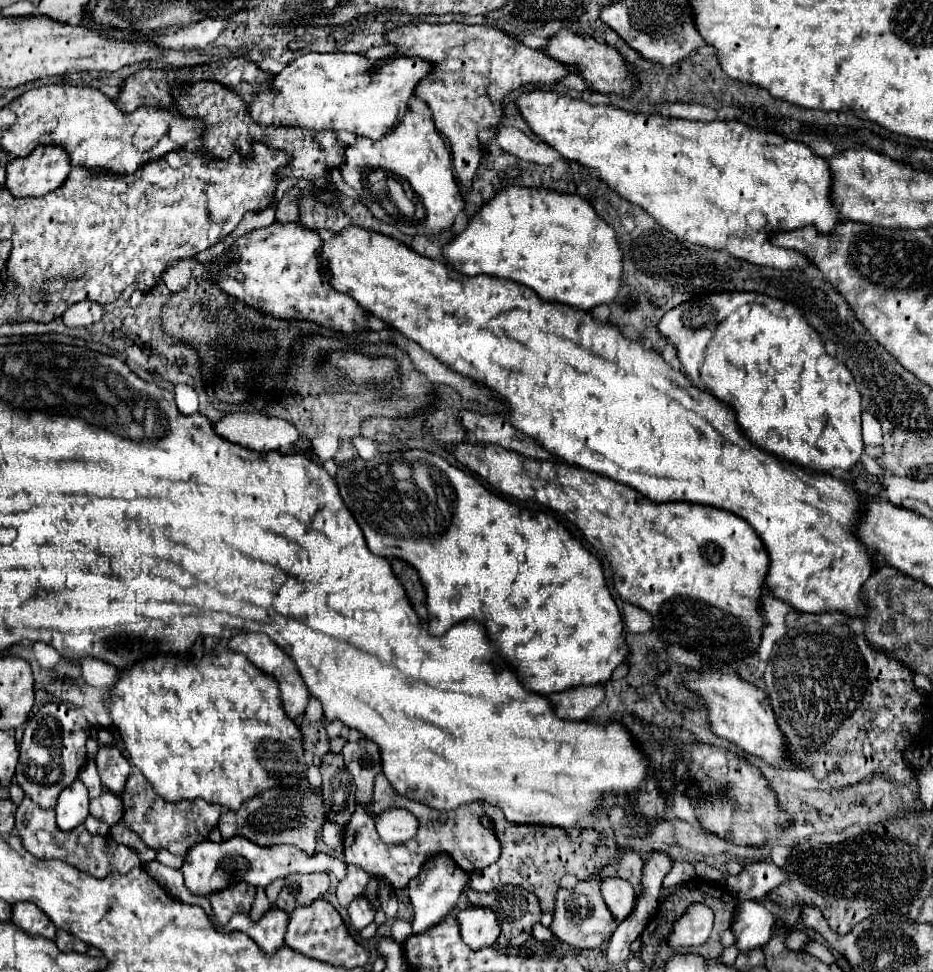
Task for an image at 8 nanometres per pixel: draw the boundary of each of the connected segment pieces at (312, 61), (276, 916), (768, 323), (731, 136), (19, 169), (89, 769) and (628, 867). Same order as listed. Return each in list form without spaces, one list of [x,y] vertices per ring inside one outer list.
[[[309,52],[299,56],[273,76],[267,90],[255,94],[247,104],[249,116],[261,124],[331,132],[345,130],[377,140],[403,120],[409,110],[407,102],[413,98],[413,88],[431,72],[431,64],[421,58],[389,58],[383,68],[371,72],[375,64],[377,60],[345,52]]]
[[[267,910],[267,914],[259,920],[259,922],[253,922],[247,914],[235,914],[233,918],[231,918],[231,922],[225,926],[225,930],[241,930],[241,932],[245,932],[247,936],[251,936],[267,954],[273,954],[273,952],[277,952],[283,944],[285,944],[285,930],[287,930],[287,924],[289,924],[289,914],[285,916],[285,912],[283,910]]]
[[[725,292],[725,294],[705,294],[701,298],[693,302],[685,302],[675,306],[673,310],[669,310],[657,324],[659,334],[663,334],[677,350],[677,358],[683,366],[683,372],[687,374],[687,378],[691,378],[693,386],[697,386],[699,390],[705,390],[709,394],[713,394],[717,400],[725,402],[727,406],[731,406],[737,414],[737,422],[745,434],[745,438],[749,438],[755,446],[761,446],[761,450],[765,450],[767,454],[779,456],[781,460],[787,460],[791,464],[797,464],[809,472],[847,472],[851,470],[857,462],[859,456],[863,452],[863,438],[861,438],[861,396],[857,392],[855,380],[851,376],[851,372],[847,370],[845,364],[841,364],[839,360],[831,358],[825,348],[823,348],[823,340],[821,336],[807,324],[805,316],[801,314],[801,310],[789,302],[765,296],[765,294],[745,294],[745,292]]]
[[[533,90],[533,92],[523,92],[517,96],[515,100],[523,120],[529,124],[529,128],[537,134],[537,138],[545,144],[549,144],[551,148],[555,148],[565,160],[573,160],[589,170],[597,170],[599,178],[611,188],[615,190],[623,200],[641,206],[647,210],[647,214],[651,214],[655,218],[657,224],[665,226],[667,230],[671,230],[679,240],[683,242],[691,242],[691,244],[699,244],[699,246],[707,246],[711,250],[723,250],[733,254],[735,258],[743,258],[751,264],[757,266],[769,266],[769,268],[779,268],[779,270],[793,270],[793,268],[805,268],[809,266],[809,260],[805,260],[797,250],[787,250],[787,248],[777,248],[769,242],[769,232],[771,230],[793,230],[799,224],[813,224],[819,232],[831,232],[833,226],[839,222],[837,216],[837,208],[833,206],[831,200],[831,172],[829,166],[825,162],[825,158],[813,154],[809,150],[809,146],[795,142],[787,136],[779,136],[775,132],[767,132],[763,128],[749,128],[739,120],[711,120],[711,122],[701,122],[701,120],[683,120],[683,118],[663,118],[657,114],[635,114],[635,112],[627,112],[621,108],[613,108],[613,106],[593,106],[587,104],[583,100],[571,98],[571,96],[559,96],[555,92],[545,92],[545,90]]]
[[[39,146],[33,154],[7,162],[5,170],[5,188],[9,188],[13,196],[23,198],[45,196],[59,188],[71,170],[71,164],[63,148]]]
[[[89,760],[89,764],[81,770],[79,780],[87,786],[89,798],[97,798],[103,792],[103,786],[101,786],[101,780],[99,780],[99,774],[97,774],[97,766],[95,766],[93,760]]]
[[[627,852],[621,860],[619,860],[619,876],[623,880],[627,880],[629,884],[633,884],[633,888],[637,890],[637,886],[641,884],[641,870],[643,870],[643,862],[641,856],[637,852]]]

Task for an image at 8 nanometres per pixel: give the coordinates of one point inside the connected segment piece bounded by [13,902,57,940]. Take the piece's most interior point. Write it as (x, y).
(26, 915)

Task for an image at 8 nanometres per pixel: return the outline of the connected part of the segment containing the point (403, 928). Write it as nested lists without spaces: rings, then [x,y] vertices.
[[[395,918],[393,926],[391,926],[391,934],[397,943],[403,943],[412,933],[412,926],[407,920]]]

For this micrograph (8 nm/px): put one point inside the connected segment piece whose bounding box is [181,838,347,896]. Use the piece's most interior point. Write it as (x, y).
(208, 867)

